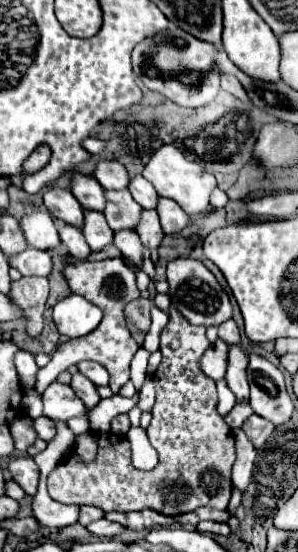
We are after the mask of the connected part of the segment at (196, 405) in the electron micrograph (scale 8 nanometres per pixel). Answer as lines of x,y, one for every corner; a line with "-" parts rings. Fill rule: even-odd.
169,309
169,323
161,333
161,353
163,361
153,375
153,383
157,389
157,399
151,410
151,425
147,427
147,437
153,449
159,453
159,465
151,471
141,471
131,463
129,441
115,433
97,433
99,453
91,463
79,461
75,455
67,455
47,479
49,495
59,503
73,505
93,505
103,511
141,511
153,509
163,515
183,515
195,511
197,507
213,507
227,509
231,497
231,467
235,461
235,441
233,431
225,425
223,417
217,413
217,391
215,381
201,371
201,357
209,349
209,341
205,337
205,329
189,325
177,309

